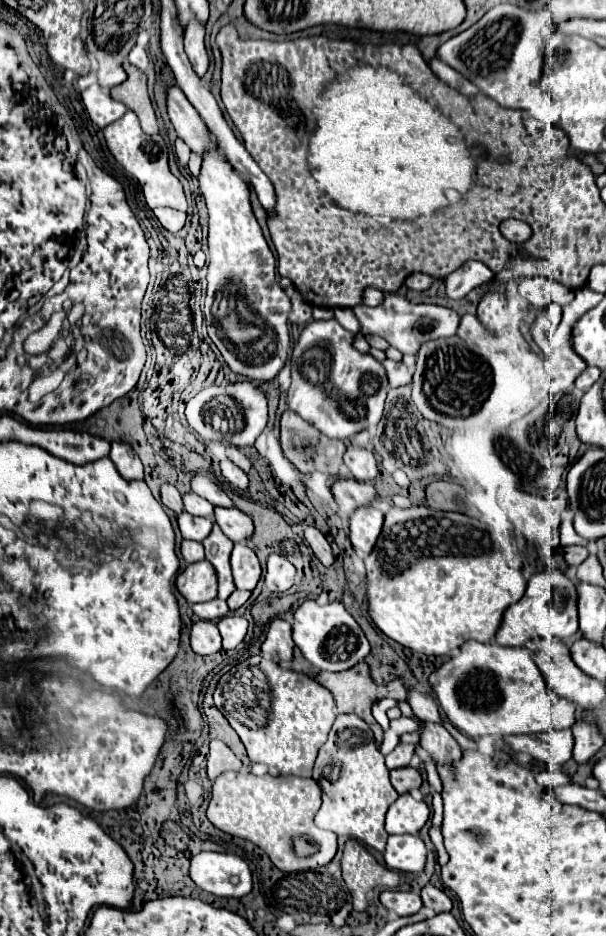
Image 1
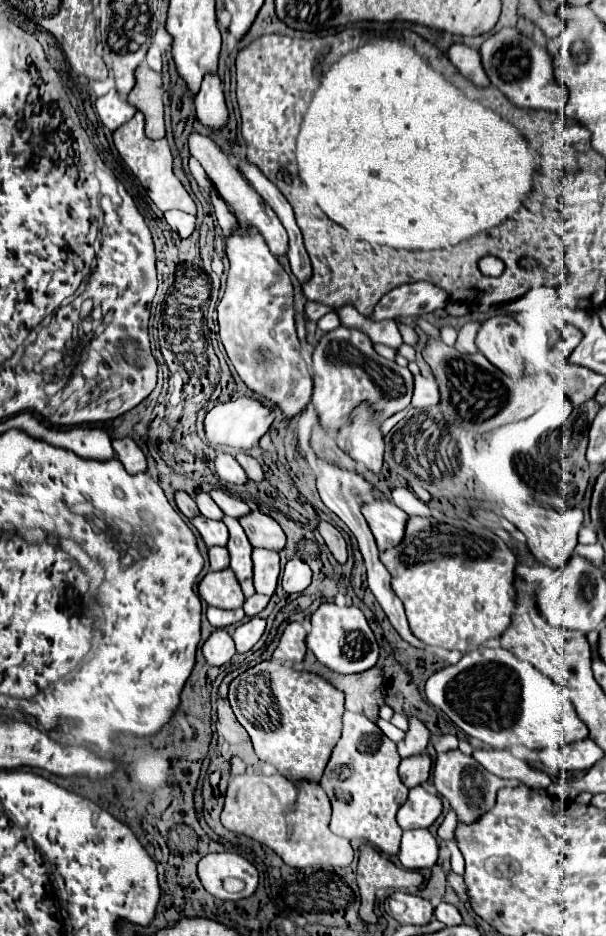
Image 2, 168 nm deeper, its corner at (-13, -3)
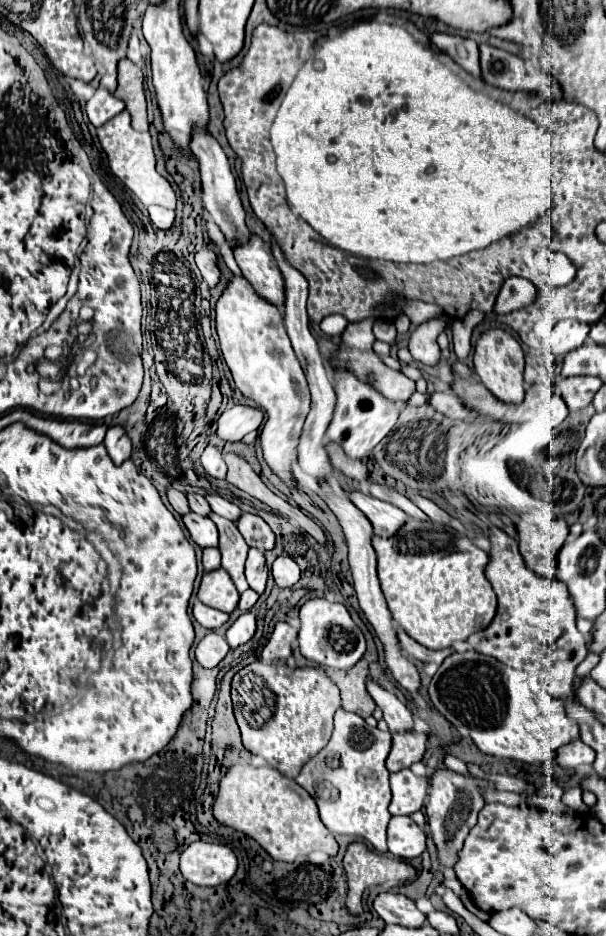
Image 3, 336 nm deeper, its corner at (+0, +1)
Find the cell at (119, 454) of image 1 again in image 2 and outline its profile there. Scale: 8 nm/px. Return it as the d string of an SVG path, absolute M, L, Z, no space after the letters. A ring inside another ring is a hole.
M131 438L113 440L113 450L129 474L139 474L139 472L147 470L145 454L139 450L139 446Z

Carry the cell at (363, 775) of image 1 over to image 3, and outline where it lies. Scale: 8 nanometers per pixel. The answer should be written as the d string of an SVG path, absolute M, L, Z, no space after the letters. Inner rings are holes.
M338 708L334 714L334 732L330 742L314 756L296 782L302 784L318 804L320 820L332 834L352 834L364 838L374 850L388 852L386 826L390 822L390 786L384 766L390 752L392 736L378 728L370 728L358 714Z

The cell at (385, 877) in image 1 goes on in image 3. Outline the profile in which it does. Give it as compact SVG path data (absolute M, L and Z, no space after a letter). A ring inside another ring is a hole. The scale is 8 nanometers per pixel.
M352 842L344 856L344 870L348 878L348 896L346 910L352 916L360 916L362 910L362 892L372 884L384 884L388 880L406 882L416 876L416 870L404 862L390 856L376 854L364 842Z

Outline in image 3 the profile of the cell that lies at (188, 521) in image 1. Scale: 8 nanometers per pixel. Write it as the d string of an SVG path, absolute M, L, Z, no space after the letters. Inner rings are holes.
M188 512L186 516L182 516L182 522L186 524L190 538L200 546L200 548L208 548L208 546L218 546L218 530L214 526L214 522L206 516Z

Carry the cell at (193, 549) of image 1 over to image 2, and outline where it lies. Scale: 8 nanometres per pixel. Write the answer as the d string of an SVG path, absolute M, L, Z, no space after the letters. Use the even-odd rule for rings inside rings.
M209 548L209 562L211 562L211 570L225 570L229 568L229 552L225 548Z

